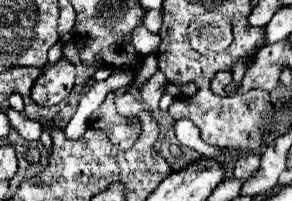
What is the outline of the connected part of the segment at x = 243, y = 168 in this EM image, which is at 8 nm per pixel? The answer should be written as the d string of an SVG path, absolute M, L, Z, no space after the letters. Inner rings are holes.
M243 154L235 164L235 170L233 170L235 178L241 178L241 180L249 178L259 170L259 162L261 162L259 154Z

